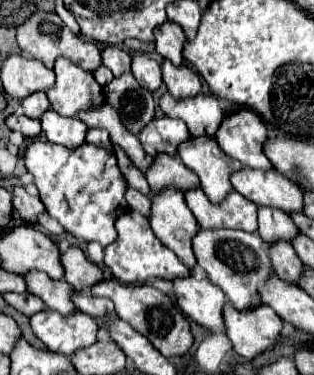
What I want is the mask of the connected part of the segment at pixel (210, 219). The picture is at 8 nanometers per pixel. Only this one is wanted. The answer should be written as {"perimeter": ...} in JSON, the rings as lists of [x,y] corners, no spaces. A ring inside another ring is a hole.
{"perimeter":[[[202,189],[188,191],[184,193],[184,197],[202,229],[228,227],[228,229],[242,229],[248,233],[256,233],[258,229],[256,223],[258,207],[236,191],[232,191],[222,205],[212,205]]]}

